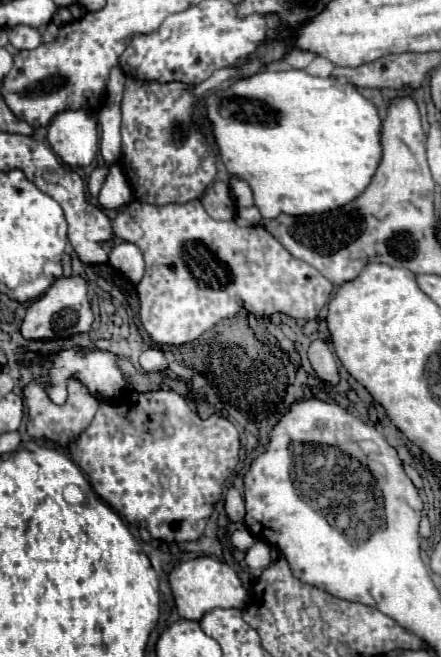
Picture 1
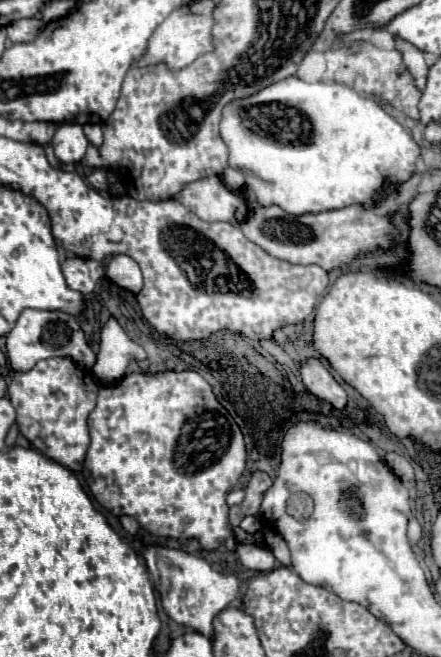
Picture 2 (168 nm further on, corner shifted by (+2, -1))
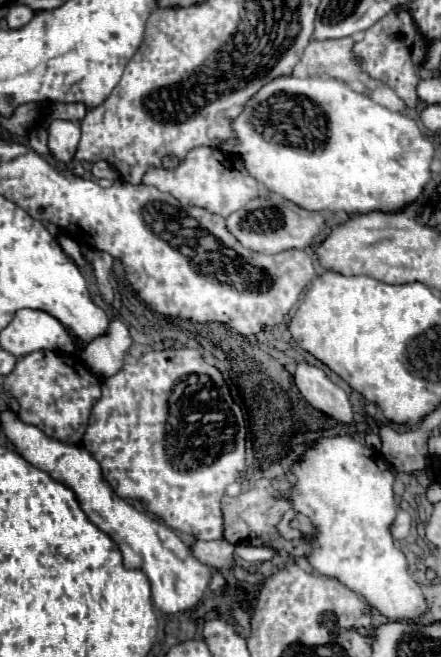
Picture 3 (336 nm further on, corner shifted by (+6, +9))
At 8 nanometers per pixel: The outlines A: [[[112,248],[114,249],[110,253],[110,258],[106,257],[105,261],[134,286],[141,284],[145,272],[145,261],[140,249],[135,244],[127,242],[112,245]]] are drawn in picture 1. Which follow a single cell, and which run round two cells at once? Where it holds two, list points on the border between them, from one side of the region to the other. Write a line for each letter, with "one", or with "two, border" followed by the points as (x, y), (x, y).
A: one

